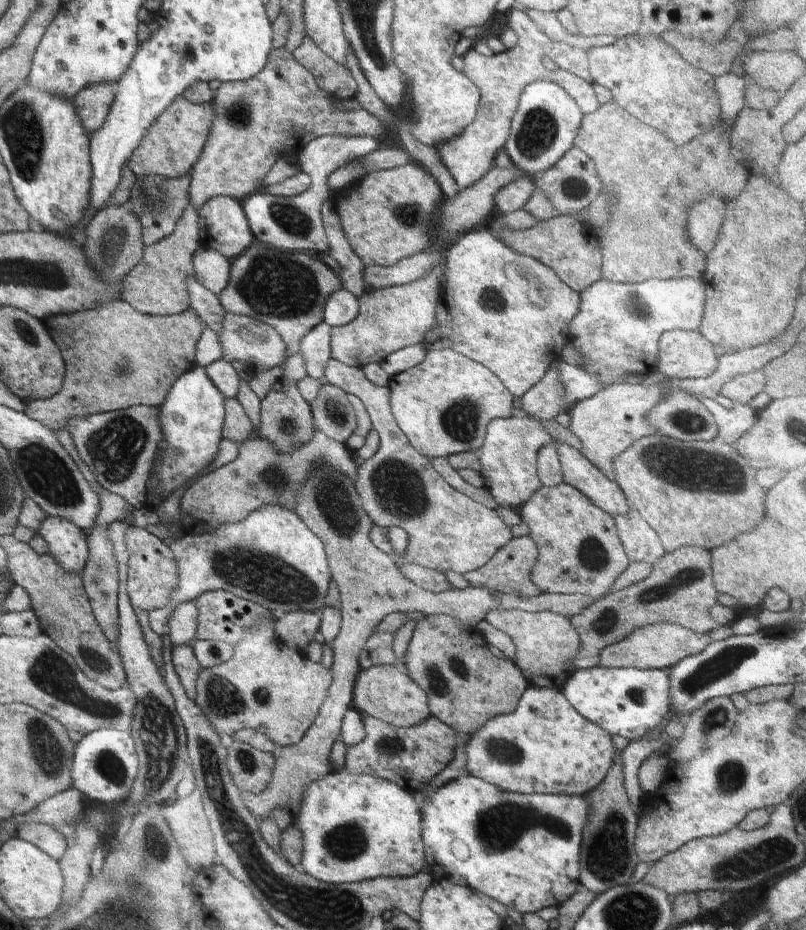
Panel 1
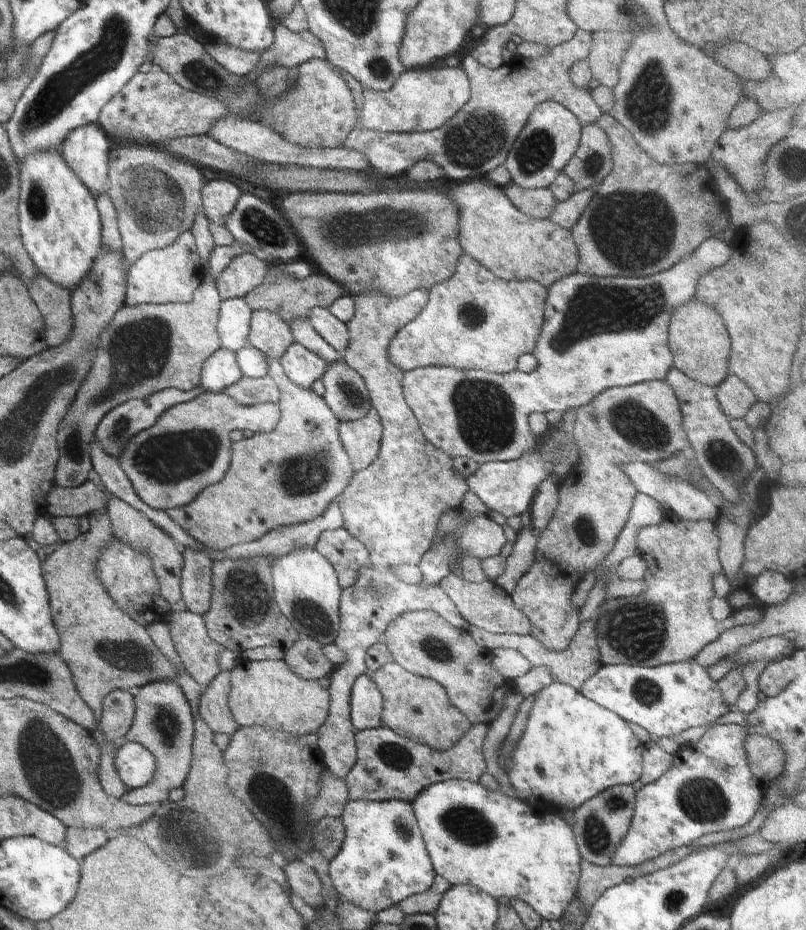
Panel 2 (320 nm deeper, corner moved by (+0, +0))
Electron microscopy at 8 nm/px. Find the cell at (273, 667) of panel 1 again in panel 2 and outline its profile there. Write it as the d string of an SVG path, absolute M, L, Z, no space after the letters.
M238 660L230 671L231 689L229 692L229 707L234 720L240 727L261 726L276 729L299 737L308 733L316 733L324 724L329 714L330 695L328 689L319 684L319 680L309 681L294 674L286 660L244 661Z

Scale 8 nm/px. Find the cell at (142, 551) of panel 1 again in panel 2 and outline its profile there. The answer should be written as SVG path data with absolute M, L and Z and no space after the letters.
M112 499L107 506L108 518L111 522L114 538L128 541L134 548L146 551L152 559L153 569L161 590L161 595L168 601L172 610L184 609L181 591L181 572L183 569L183 548L170 535L154 526L139 510L132 508L120 499Z

